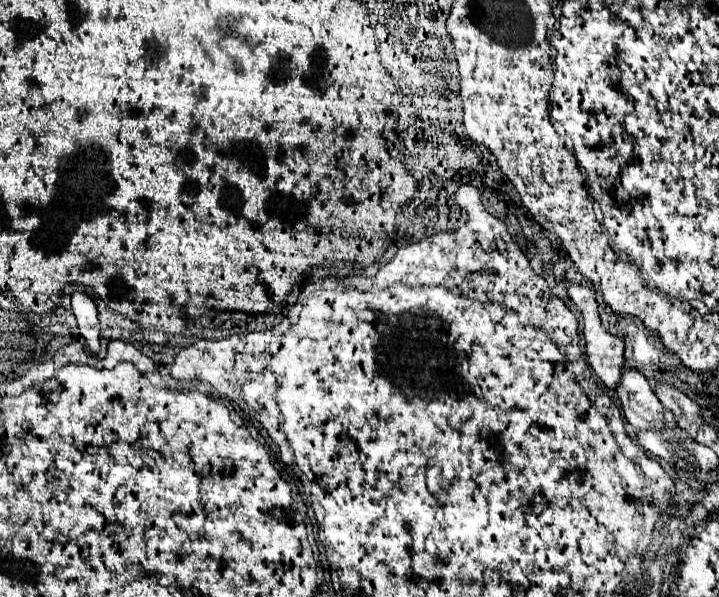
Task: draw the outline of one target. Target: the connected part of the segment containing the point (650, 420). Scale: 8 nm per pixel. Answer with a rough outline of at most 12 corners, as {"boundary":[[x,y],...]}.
{"boundary":[[624,367],[616,395],[636,429],[672,427],[648,379]]}

